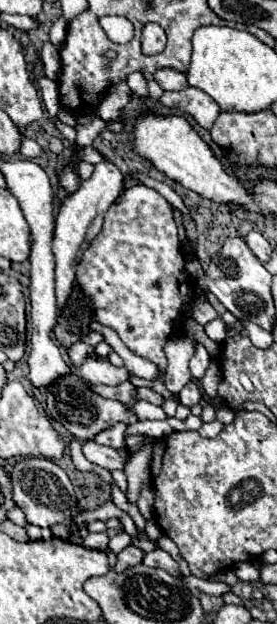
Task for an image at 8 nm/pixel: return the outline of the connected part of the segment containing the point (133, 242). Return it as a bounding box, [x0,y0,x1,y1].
[77,187,195,371]

